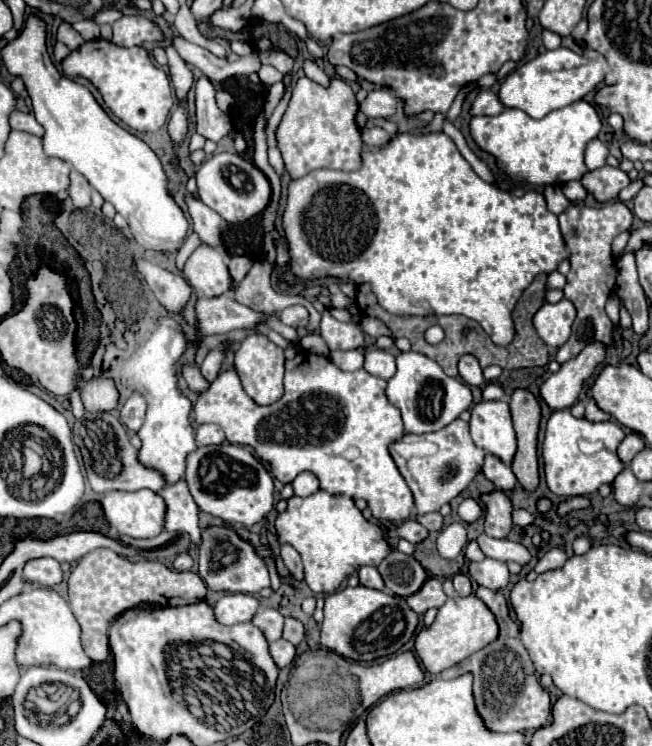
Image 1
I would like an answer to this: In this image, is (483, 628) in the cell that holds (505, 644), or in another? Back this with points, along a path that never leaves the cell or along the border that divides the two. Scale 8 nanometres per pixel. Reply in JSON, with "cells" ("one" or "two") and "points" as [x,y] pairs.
{"cells":"two","points":[[439,677],[443,670],[459,665],[471,654],[482,650],[498,638],[498,624],[495,616],[487,608],[487,605],[474,593]]}

